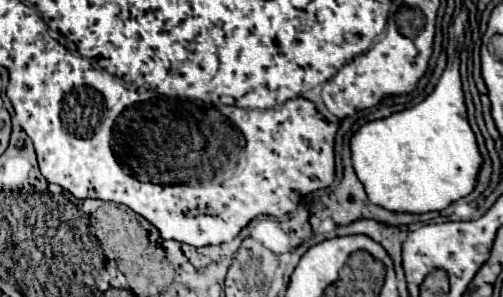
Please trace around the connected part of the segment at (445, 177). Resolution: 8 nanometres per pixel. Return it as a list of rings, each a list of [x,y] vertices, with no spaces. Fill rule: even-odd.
[[[450,38],[448,66],[434,92],[404,112],[364,124],[352,136],[350,150],[370,202],[390,212],[440,212],[474,190],[482,154],[466,116],[456,40]]]

